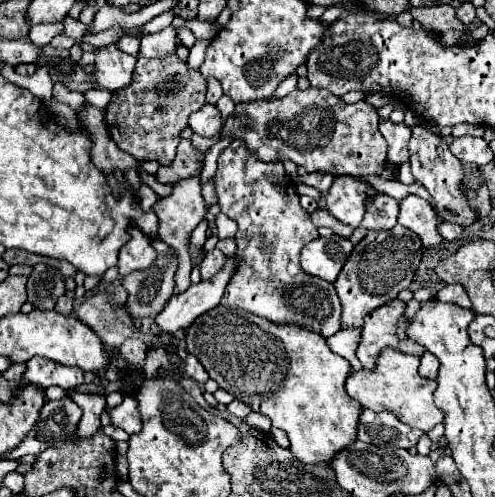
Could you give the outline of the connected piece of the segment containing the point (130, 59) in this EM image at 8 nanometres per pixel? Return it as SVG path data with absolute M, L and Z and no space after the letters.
M117 41L105 47L95 47L93 53L95 53L95 71L91 73L91 77L95 79L97 89L117 91L131 83L131 73L137 59L133 55L125 55L119 49Z

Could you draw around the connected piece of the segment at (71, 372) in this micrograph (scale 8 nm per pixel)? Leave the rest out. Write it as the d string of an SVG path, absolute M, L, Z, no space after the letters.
M33 357L27 361L23 379L27 383L33 383L39 387L57 385L57 387L63 387L65 391L71 391L71 389L83 385L83 371L79 367L55 363L47 357Z

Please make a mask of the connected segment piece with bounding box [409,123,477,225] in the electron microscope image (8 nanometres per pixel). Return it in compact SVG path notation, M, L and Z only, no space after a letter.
M417 123L411 129L413 129L413 133L411 133L411 141L409 141L409 151L411 151L409 163L411 163L413 177L433 195L437 213L443 219L459 223L459 225L471 225L477 219L477 215L461 191L461 179L463 179L461 161L455 159L449 145L443 139L439 139L435 133L431 133L425 125Z

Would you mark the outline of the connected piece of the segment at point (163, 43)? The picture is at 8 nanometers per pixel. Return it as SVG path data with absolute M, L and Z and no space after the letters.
M165 27L155 35L141 35L141 55L143 57L163 57L175 53L175 27Z

